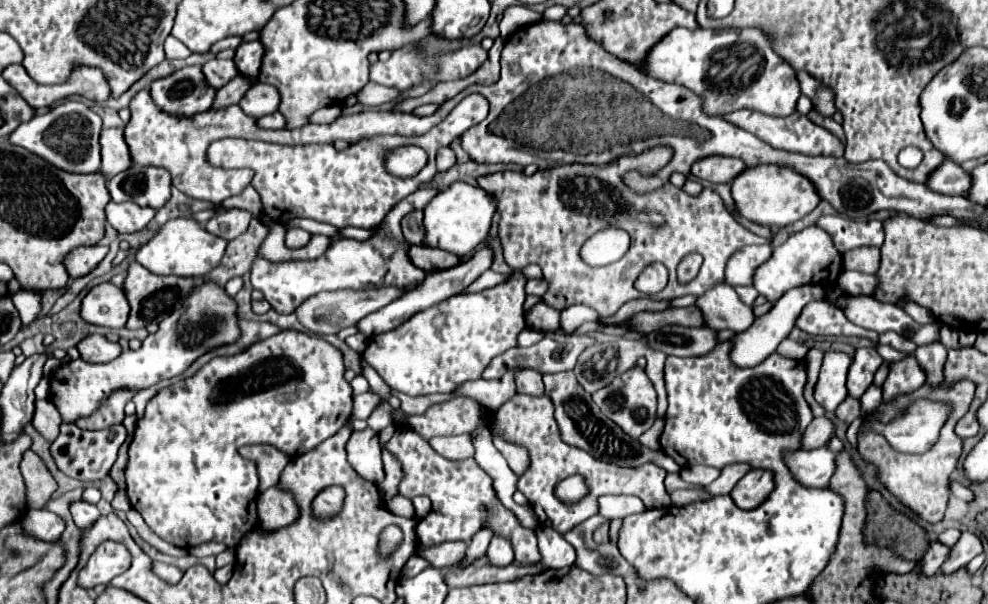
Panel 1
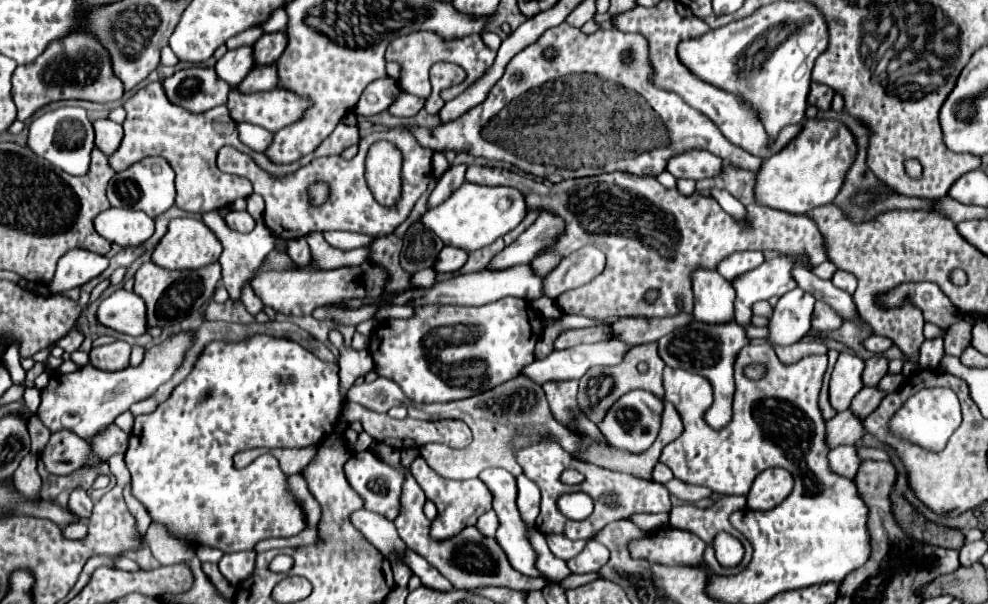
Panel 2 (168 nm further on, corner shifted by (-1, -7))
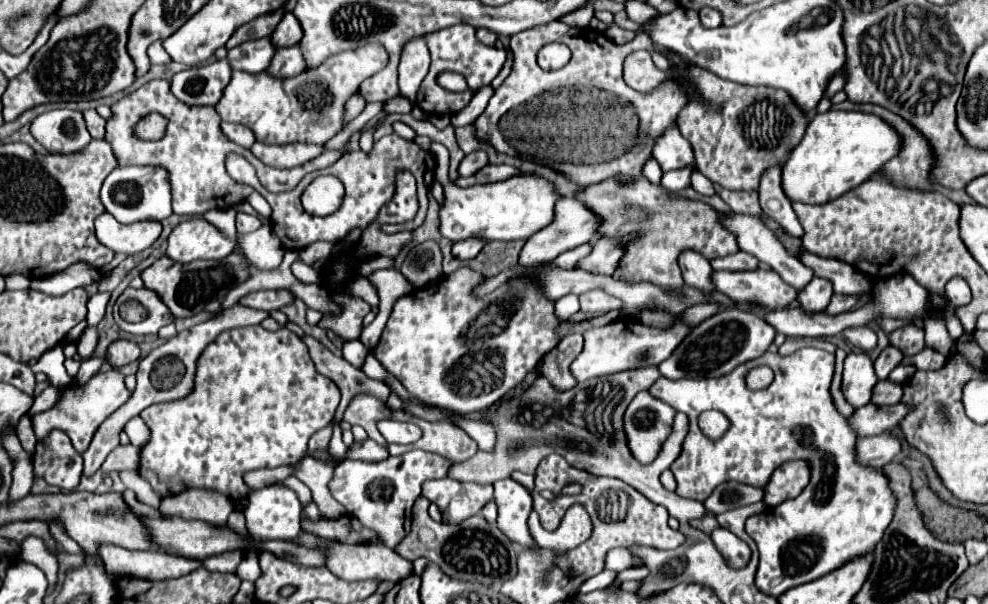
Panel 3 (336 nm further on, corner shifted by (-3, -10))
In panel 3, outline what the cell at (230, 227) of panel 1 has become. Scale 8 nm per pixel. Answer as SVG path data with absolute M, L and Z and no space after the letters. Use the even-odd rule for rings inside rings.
M238 212L238 216L236 216L236 228L238 228L240 234L248 234L248 232L254 232L256 228L260 228L260 220L256 216Z

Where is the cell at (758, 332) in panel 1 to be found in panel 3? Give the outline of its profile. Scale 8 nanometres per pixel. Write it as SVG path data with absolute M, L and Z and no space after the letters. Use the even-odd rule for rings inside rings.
M814 276L812 282L804 290L798 292L798 302L800 302L800 308L804 312L816 314L828 306L830 296L832 296L832 284L824 278Z

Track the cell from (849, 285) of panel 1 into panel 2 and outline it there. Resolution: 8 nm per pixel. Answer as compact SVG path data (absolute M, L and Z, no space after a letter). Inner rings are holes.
M836 271L834 277L832 277L832 283L842 289L842 291L848 291L850 295L856 291L856 277L852 273L846 273L846 271Z

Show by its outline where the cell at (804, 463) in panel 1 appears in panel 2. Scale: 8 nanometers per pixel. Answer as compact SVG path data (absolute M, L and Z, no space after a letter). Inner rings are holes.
M840 445L830 451L830 467L844 477L852 479L860 465L862 459L858 457L858 445Z

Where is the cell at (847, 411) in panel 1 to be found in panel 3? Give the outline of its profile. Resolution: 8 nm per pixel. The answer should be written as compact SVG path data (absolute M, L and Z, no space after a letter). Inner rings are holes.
M880 380L874 390L872 390L872 404L876 406L892 406L896 402L900 402L902 396L902 386L890 380Z

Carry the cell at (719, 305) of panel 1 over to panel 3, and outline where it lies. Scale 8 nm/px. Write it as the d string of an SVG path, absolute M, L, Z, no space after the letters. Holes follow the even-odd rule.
M686 250L682 252L682 256L678 258L678 264L682 268L682 276L686 286L696 288L704 294L714 294L716 286L712 282L712 266L708 260L704 260L704 256L700 256L698 252Z

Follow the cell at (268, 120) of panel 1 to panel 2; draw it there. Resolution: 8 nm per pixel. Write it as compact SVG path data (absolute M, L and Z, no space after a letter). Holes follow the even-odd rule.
M238 123L238 137L244 145L248 145L254 151L266 151L266 147L272 143L272 137L266 129L256 127L256 125L246 125Z

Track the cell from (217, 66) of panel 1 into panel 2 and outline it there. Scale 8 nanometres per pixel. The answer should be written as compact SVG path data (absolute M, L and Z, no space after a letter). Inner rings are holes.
M238 47L228 51L218 63L216 63L216 73L224 81L228 81L232 87L236 87L256 65L252 47Z

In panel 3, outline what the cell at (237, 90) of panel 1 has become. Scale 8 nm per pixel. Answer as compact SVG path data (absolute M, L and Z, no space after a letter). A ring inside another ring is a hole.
M300 46L276 50L266 72L276 78L292 78L292 76L298 76L300 72L304 72L304 60L302 60Z

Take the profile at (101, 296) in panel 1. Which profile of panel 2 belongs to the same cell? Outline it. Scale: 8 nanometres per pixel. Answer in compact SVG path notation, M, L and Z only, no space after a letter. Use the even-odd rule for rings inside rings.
M118 289L100 303L98 321L114 331L138 337L146 333L146 305L136 293Z

